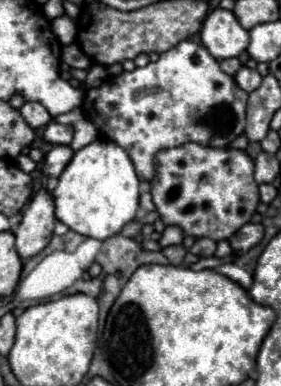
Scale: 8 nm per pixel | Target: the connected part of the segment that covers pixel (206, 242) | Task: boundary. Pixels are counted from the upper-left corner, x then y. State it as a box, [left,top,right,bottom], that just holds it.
[190,239,216,257]

